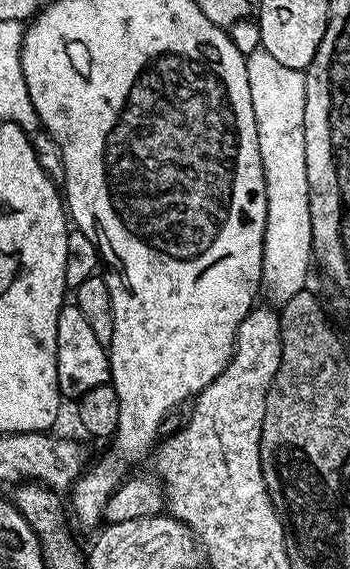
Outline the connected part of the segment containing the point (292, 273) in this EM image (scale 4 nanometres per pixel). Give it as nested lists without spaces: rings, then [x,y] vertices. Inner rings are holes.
[[[257,48],[249,62],[249,86],[251,107],[255,111],[259,159],[263,163],[263,175],[267,183],[267,227],[263,239],[263,267],[261,280],[264,288],[270,289],[268,300],[284,303],[291,295],[299,295],[307,287],[309,264],[314,264],[313,232],[311,231],[311,207],[309,206],[309,184],[307,183],[307,155],[305,154],[305,73],[299,69],[283,67],[279,59]]]

